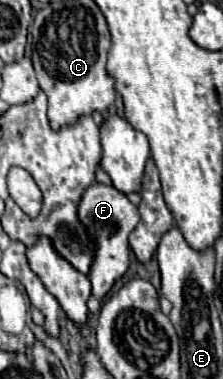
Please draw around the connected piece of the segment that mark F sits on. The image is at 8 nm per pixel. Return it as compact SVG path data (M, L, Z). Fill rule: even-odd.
M95 183L85 191L85 195L81 199L79 219L97 243L95 261L91 265L89 281L93 285L93 297L103 299L111 291L113 283L117 279L121 279L125 275L125 271L129 269L129 243L127 243L127 237L135 229L135 225L139 223L139 213L137 213L137 207L127 199L125 193L119 193L115 187Z

